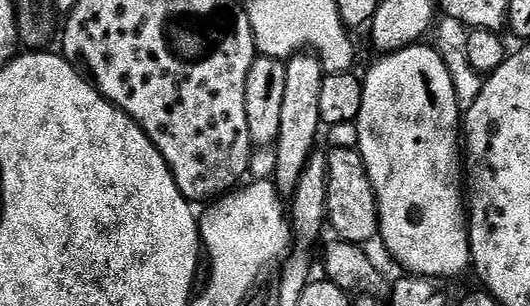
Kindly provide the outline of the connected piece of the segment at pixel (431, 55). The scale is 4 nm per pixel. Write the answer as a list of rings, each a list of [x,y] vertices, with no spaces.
[[[412,45],[395,51],[391,55],[383,55],[368,69],[367,75],[362,76],[363,96],[361,97],[361,113],[353,124],[355,135],[359,138],[357,150],[364,161],[367,170],[368,181],[375,192],[376,209],[379,214],[378,238],[383,239],[387,251],[404,267],[404,272],[412,275],[423,275],[426,279],[448,281],[455,279],[463,270],[472,266],[471,240],[469,238],[469,215],[465,210],[465,175],[461,170],[461,108],[455,98],[453,77],[445,67],[440,52],[435,47],[423,47],[424,45]]]

